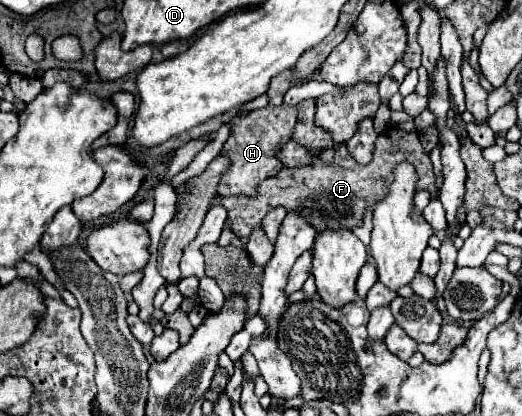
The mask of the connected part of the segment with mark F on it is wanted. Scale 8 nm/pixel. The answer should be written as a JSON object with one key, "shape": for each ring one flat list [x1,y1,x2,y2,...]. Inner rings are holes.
{"shape":[[391,128,387,134,381,134,375,144,373,160,367,166,357,164,345,146,335,148,333,162,323,162,321,158,313,158,311,164,301,168,283,168,277,176,265,180,257,188,257,196,219,196,217,200,211,200,211,206,223,206,227,210,227,220,231,222,231,232,235,236,249,236,257,224,261,224,263,216,275,208,285,206,289,212,301,212,301,216,307,216,307,220,317,228,317,232,323,232,327,228,331,230,353,230,361,224,365,208,373,208,373,204,385,196,391,180,393,180,393,168,397,162,411,162,419,174,417,190,425,188,435,196,435,174,429,156,421,148,419,134,409,136,407,132,401,132,397,128]]}

